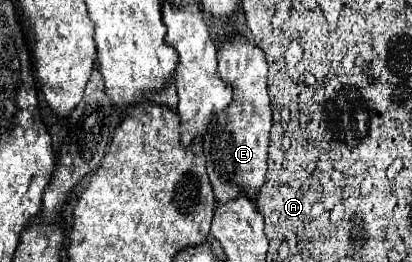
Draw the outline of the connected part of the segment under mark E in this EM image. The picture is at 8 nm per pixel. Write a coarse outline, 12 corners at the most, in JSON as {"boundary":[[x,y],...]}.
{"boundary":[[244,35],[220,43],[232,103],[204,137],[216,201],[266,175],[268,63]]}

